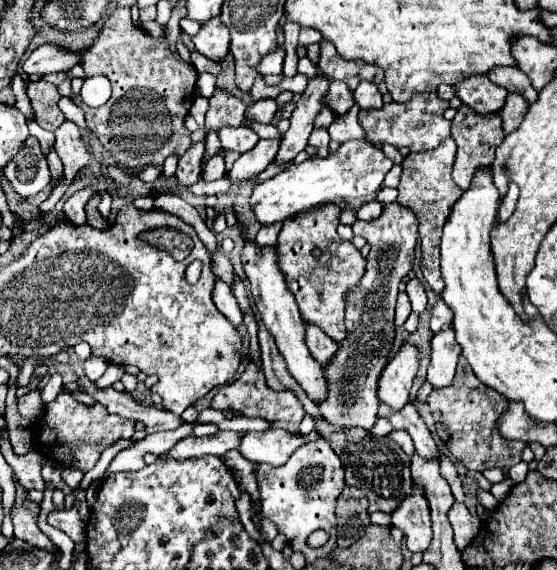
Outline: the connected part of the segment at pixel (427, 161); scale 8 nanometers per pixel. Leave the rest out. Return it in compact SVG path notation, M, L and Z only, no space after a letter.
M447 138L443 144L439 144L433 150L427 152L411 152L403 160L403 176L399 182L399 196L397 204L409 208L417 220L419 220L419 244L421 244L421 268L427 284L431 286L433 292L441 294L445 290L445 282L441 278L439 270L439 242L441 242L441 230L451 214L453 204L459 200L463 190L453 182L451 170L453 170L453 160L455 160L457 146L453 144L451 138Z

